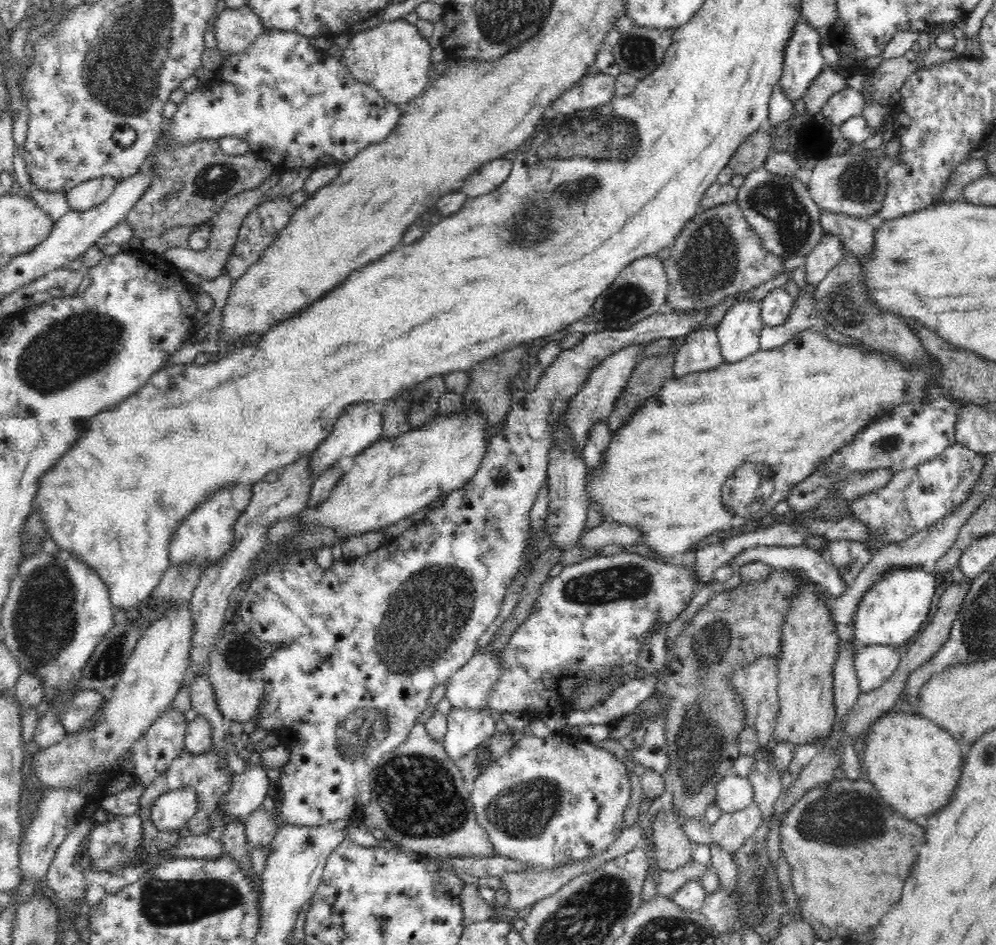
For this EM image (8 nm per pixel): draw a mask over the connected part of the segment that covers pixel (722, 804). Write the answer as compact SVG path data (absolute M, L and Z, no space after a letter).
M726 774L716 786L715 802L722 813L737 812L754 803L754 788L748 777Z

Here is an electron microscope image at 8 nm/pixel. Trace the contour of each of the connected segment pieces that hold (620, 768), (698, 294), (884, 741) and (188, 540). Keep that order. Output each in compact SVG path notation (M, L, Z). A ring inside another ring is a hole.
M527 731L523 738L514 743L508 752L504 752L496 762L492 762L482 770L477 772L476 781L471 791L471 800L478 824L481 828L488 832L489 840L495 847L498 856L502 855L510 859L526 863L526 871L551 871L552 869L562 866L564 863L587 859L588 857L597 857L610 850L610 847L616 842L618 836L628 828L624 822L624 812L631 800L630 774L626 764L620 761L614 754L611 754L602 747L597 748L589 741L582 740L577 734L572 733L556 733L549 734L545 738L539 738L537 735ZM572 798L578 798L576 804L571 804Z
M736 200L697 213L675 238L675 244L663 267L667 272L667 303L672 311L702 313L736 294L774 280L784 272L782 257L768 252L762 239L752 230Z
M891 710L878 716L865 732L866 748L862 760L868 771L868 782L890 807L905 819L913 819L918 816L928 817L947 806L959 786L966 757L966 748L951 734L923 716Z
M228 485L203 500L181 523L169 546L170 564L206 565L219 563L234 544L234 523L248 508L252 485Z

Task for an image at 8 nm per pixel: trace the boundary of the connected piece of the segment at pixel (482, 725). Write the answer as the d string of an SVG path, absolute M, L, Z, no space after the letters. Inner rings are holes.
M454 708L446 714L448 728L443 747L449 757L457 762L464 754L478 748L496 730L496 722L487 709Z

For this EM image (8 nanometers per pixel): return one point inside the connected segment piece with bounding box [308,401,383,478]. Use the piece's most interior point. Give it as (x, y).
(361, 425)

